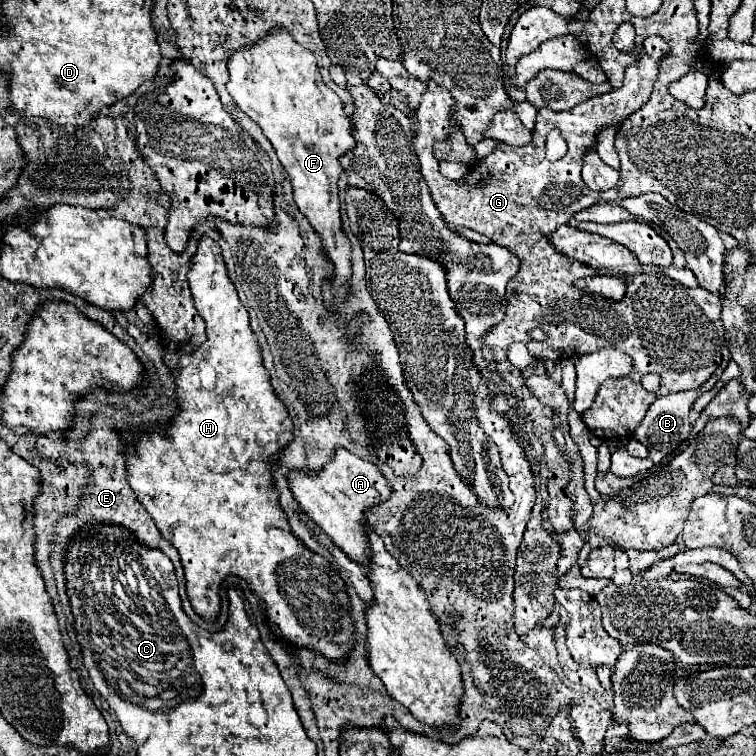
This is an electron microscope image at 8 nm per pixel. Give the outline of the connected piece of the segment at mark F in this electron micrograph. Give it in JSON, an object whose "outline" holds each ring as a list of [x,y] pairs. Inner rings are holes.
{"outline":[[[276,27],[268,37],[232,51],[228,71],[228,93],[234,97],[238,109],[256,121],[274,145],[282,167],[290,175],[296,207],[320,233],[328,259],[336,265],[336,277],[322,287],[324,303],[332,307],[346,295],[352,273],[350,243],[342,233],[338,199],[338,177],[342,173],[338,159],[356,145],[344,105],[340,97],[324,85],[314,53],[298,45],[290,33],[284,33],[284,27]]]}

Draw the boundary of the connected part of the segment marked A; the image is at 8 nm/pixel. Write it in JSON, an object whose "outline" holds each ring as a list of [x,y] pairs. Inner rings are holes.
{"outline":[[[344,447],[334,449],[334,457],[320,469],[312,473],[304,473],[300,469],[292,469],[288,475],[288,487],[298,501],[300,509],[356,563],[366,565],[368,559],[368,539],[364,533],[366,511],[390,495],[390,485],[380,473],[380,469],[346,451]]]}

